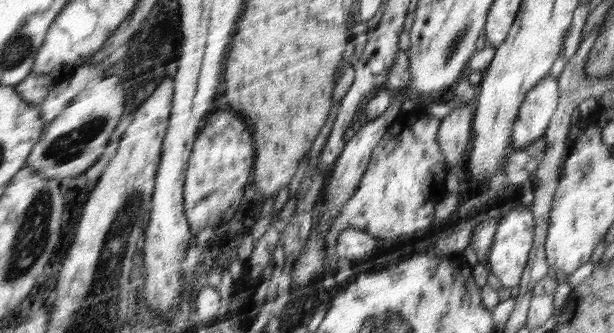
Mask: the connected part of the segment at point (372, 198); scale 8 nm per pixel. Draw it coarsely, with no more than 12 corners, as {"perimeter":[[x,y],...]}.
{"perimeter":[[425,113],[376,144],[325,245],[430,227],[450,171]]}

